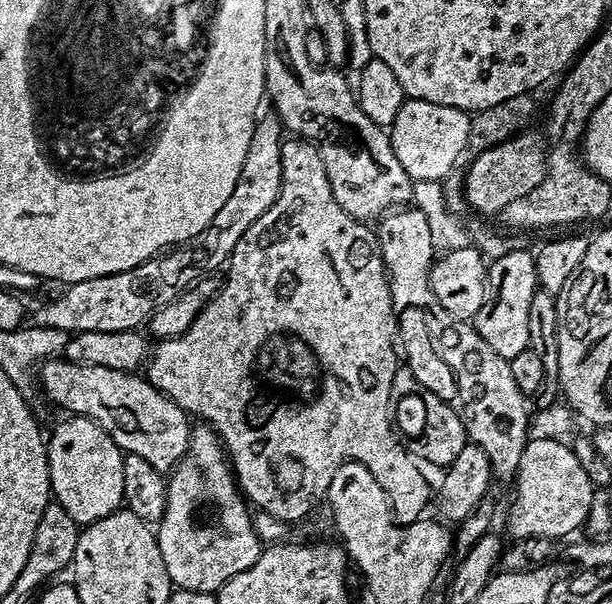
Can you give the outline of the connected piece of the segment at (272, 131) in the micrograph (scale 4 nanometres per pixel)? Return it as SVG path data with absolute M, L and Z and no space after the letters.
M261 113L252 129L250 144L244 148L242 172L238 172L238 184L234 192L226 196L226 204L214 212L214 220L192 239L169 246L167 250L146 259L142 264L126 272L114 272L110 276L94 276L94 280L82 280L65 285L57 298L44 302L36 310L35 325L58 328L69 336L82 332L122 332L143 327L158 308L166 308L185 290L196 285L201 278L215 275L216 269L227 263L234 252L234 244L242 240L246 228L262 216L278 200L282 184L282 148L280 143L286 131L275 113Z

